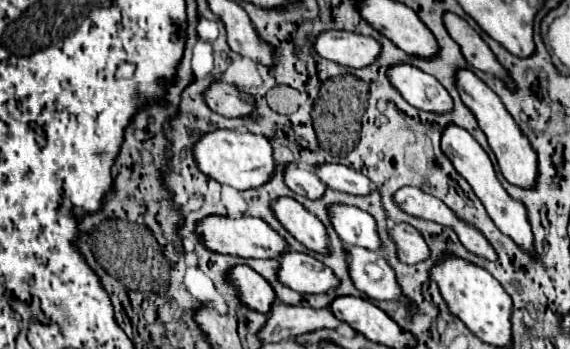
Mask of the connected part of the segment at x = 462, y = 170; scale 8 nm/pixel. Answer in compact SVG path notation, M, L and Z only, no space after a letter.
M448 123L442 129L442 137L440 137L440 149L442 153L452 161L454 169L470 183L472 191L476 193L476 197L482 201L482 205L486 207L490 219L494 221L494 225L506 233L508 237L512 237L524 251L532 251L532 231L528 225L528 217L526 217L526 209L520 201L514 201L506 189L502 187L502 183L496 177L496 171L492 167L492 161L488 157L488 153L478 145L478 141L462 127Z

